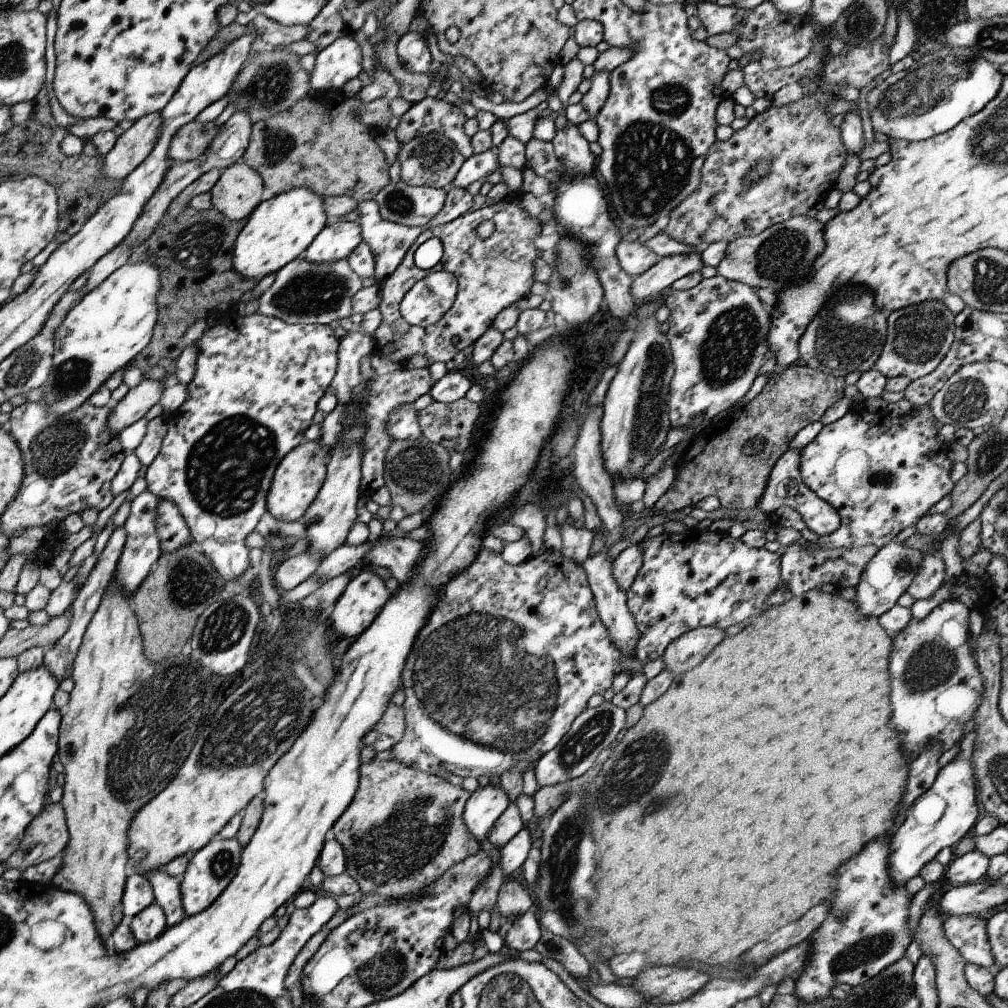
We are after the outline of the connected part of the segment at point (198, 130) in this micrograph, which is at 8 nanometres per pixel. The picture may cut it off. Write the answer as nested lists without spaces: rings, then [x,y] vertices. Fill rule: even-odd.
[[[215,120],[209,123],[192,121],[181,126],[169,146],[169,156],[173,161],[193,161],[205,153],[210,141],[219,131]]]

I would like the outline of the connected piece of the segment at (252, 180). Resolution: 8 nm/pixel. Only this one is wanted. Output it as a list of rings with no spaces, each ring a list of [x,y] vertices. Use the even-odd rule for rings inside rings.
[[[246,163],[231,164],[223,169],[218,182],[211,188],[212,207],[233,221],[241,221],[254,213],[262,202],[262,178]]]

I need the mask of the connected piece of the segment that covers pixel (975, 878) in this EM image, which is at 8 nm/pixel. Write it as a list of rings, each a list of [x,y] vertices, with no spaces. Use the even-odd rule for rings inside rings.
[[[975,848],[973,851],[951,861],[945,876],[955,887],[978,883],[986,878],[988,871],[989,858]]]

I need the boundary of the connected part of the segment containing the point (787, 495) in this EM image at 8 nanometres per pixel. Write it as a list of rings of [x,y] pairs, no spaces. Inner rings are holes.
[[[788,449],[779,459],[770,471],[766,488],[758,501],[756,508],[760,509],[766,516],[772,514],[780,507],[792,507],[797,510],[808,525],[812,532],[818,533],[820,536],[832,534],[838,530],[842,524],[839,512],[818,498],[812,490],[810,490],[802,480],[799,473],[800,451],[798,449]]]

